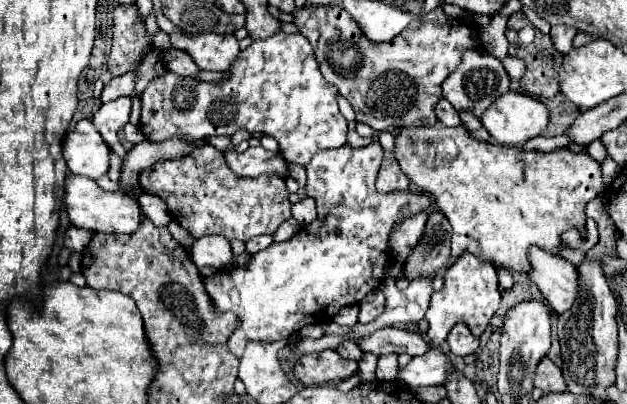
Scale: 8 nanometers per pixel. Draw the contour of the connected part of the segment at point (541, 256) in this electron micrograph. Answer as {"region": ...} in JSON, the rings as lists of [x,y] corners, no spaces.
{"region":[[[535,246],[529,250],[529,260],[533,266],[531,280],[539,286],[541,294],[547,298],[553,310],[557,314],[569,310],[579,292],[577,266]]]}

